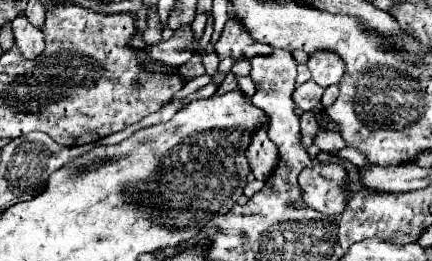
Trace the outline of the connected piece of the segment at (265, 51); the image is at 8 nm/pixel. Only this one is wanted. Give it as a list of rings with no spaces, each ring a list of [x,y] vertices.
[[[229,19],[225,23],[225,29],[221,33],[219,43],[215,43],[215,53],[225,59],[225,57],[233,57],[233,59],[253,59],[257,55],[269,55],[273,51],[273,47],[265,45],[265,43],[257,43],[249,31],[245,31],[243,23],[239,19]]]

